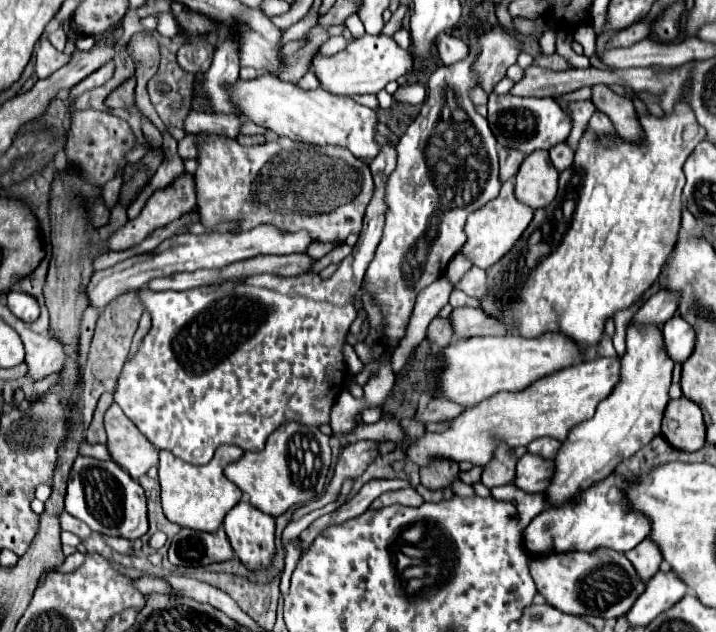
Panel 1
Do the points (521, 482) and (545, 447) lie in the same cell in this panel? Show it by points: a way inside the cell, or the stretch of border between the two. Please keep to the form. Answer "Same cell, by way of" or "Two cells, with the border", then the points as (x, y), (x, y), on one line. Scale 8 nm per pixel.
Two cells, with the border (528, 452), (534, 453), (535, 455), (541, 456), (545, 459), (553, 460)

